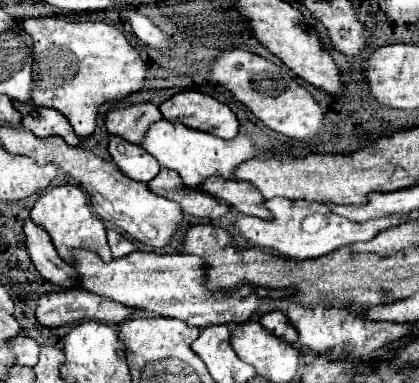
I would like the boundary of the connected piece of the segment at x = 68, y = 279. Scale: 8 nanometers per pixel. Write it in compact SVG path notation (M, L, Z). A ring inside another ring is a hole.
M25 220L25 236L27 236L27 250L29 256L39 270L39 274L49 280L51 284L57 284L61 288L75 288L75 270L71 264L63 262L57 256L57 250L45 230L41 226L33 224L31 220Z

